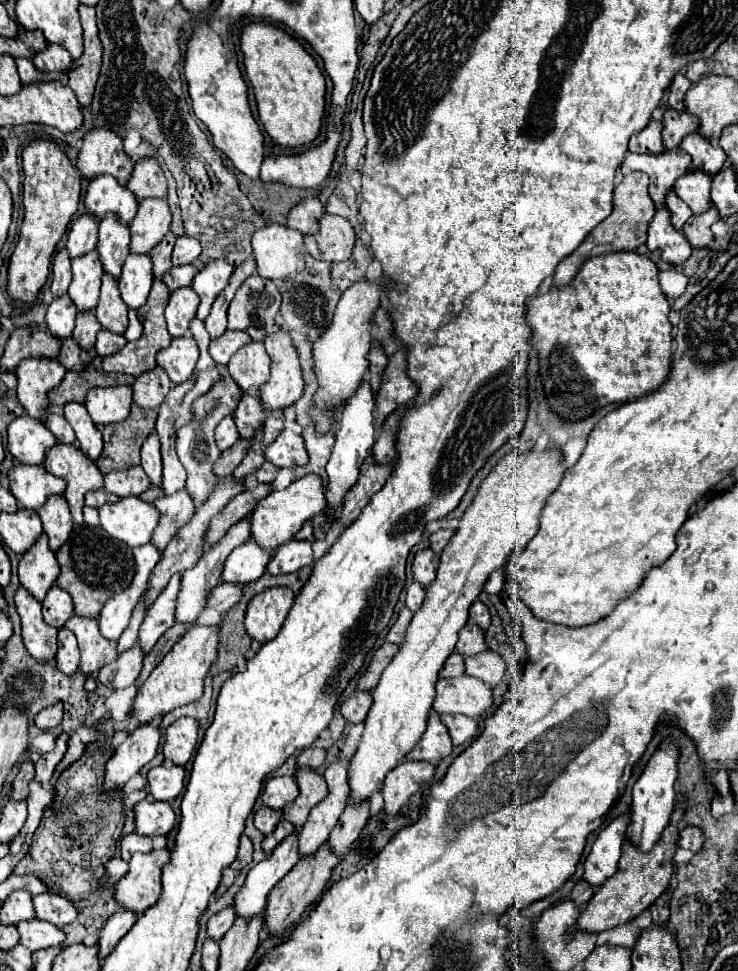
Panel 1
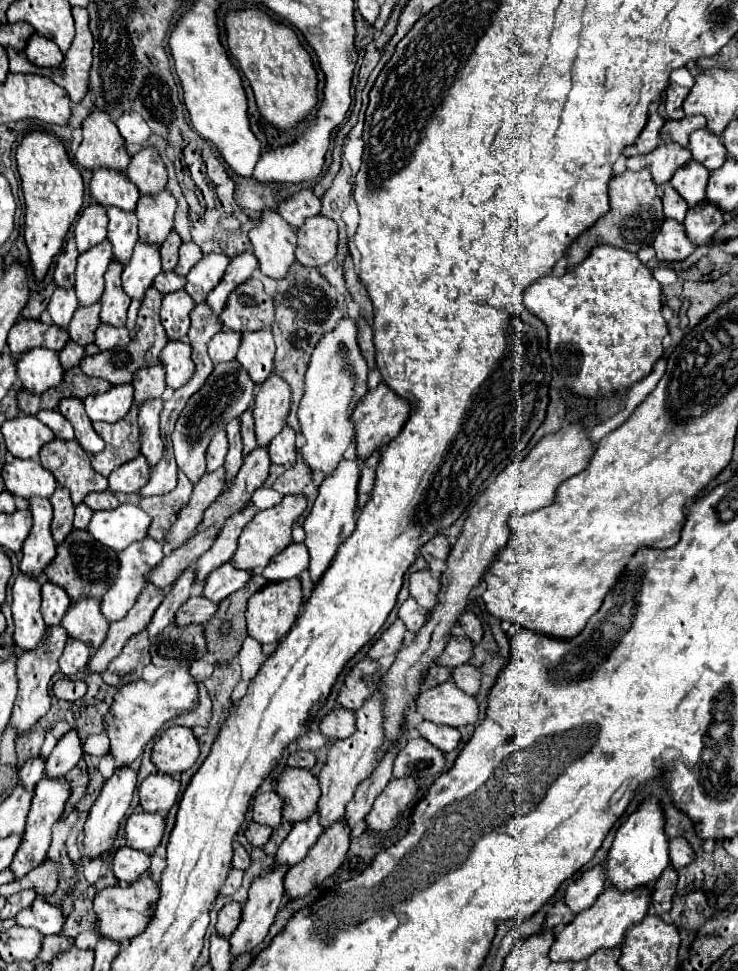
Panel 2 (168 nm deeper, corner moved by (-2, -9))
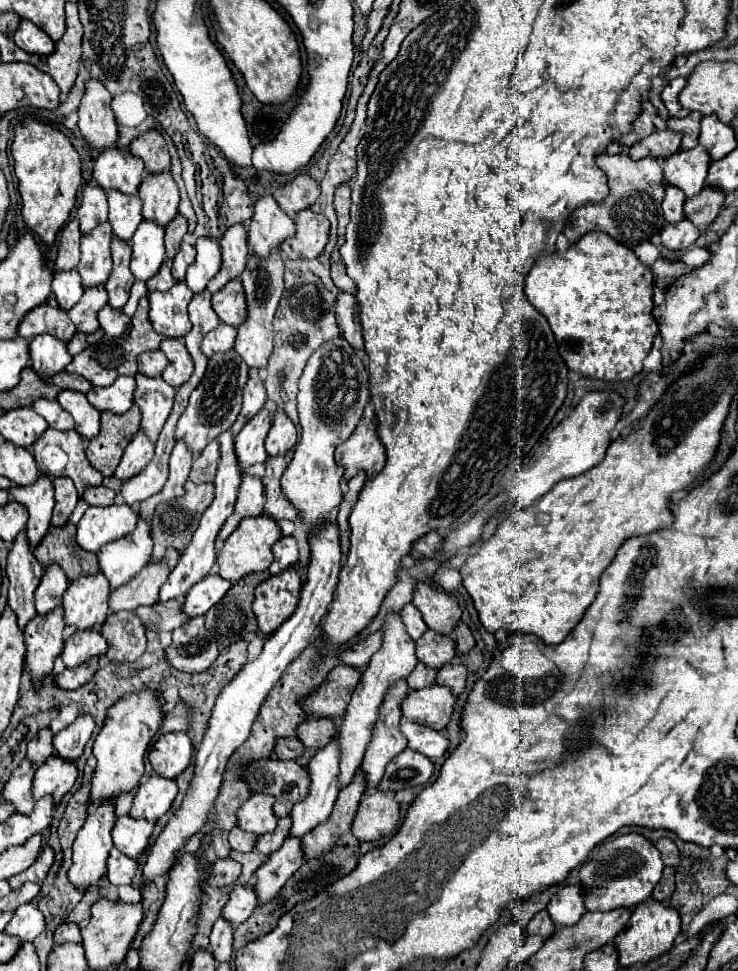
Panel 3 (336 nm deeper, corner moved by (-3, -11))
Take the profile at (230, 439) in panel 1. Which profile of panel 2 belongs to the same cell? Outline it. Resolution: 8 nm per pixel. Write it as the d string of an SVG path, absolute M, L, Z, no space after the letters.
M219 431L207 447L207 473L223 467L225 455L227 455L227 435L225 431Z

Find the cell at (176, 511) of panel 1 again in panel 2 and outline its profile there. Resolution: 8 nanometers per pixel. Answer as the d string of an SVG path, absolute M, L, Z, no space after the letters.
M183 471L177 473L177 487L161 497L145 497L141 499L139 507L153 519L149 527L149 537L161 541L169 527L173 525L177 513L185 507L185 503L191 499L193 485L189 483L187 475Z

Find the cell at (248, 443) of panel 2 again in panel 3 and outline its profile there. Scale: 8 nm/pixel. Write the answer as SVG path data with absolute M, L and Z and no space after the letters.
M250 369L250 381L246 385L246 393L244 393L244 403L242 403L242 411L236 419L236 423L232 425L232 433L238 435L238 431L264 407L266 403L266 389L258 377L256 369Z

